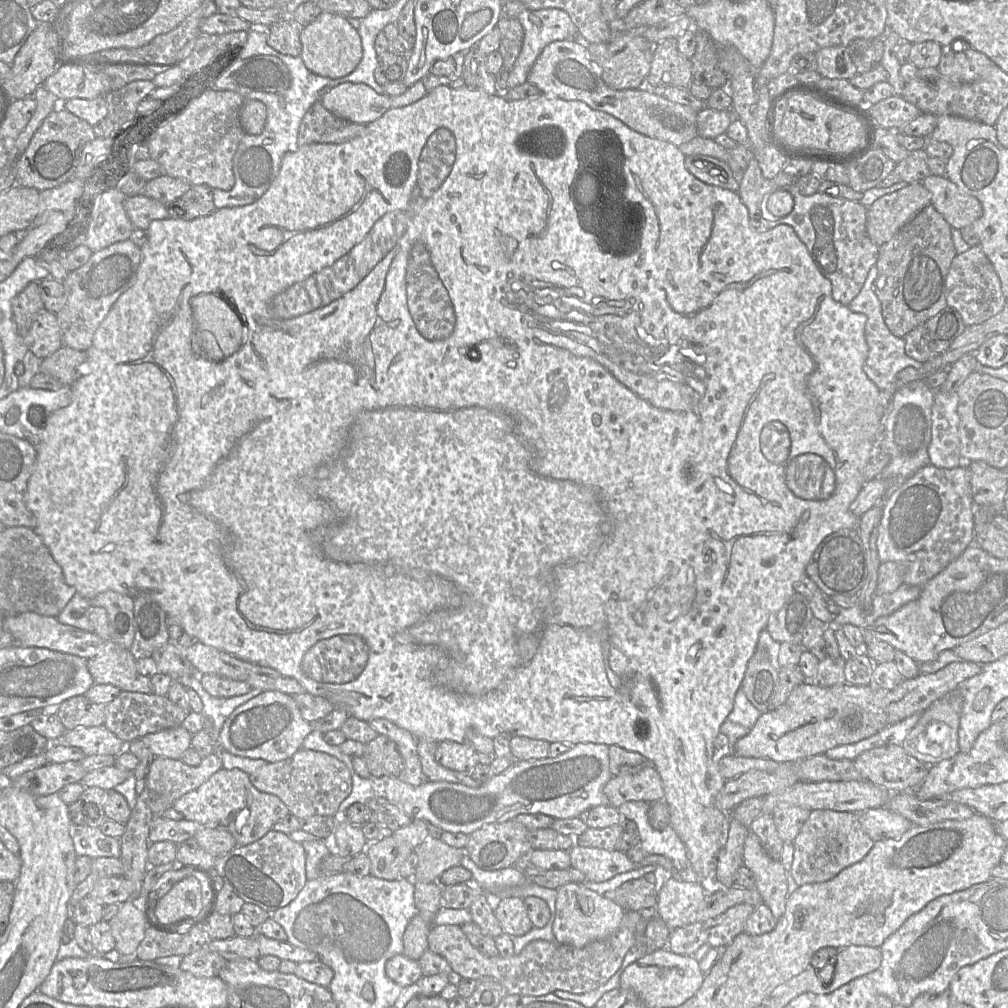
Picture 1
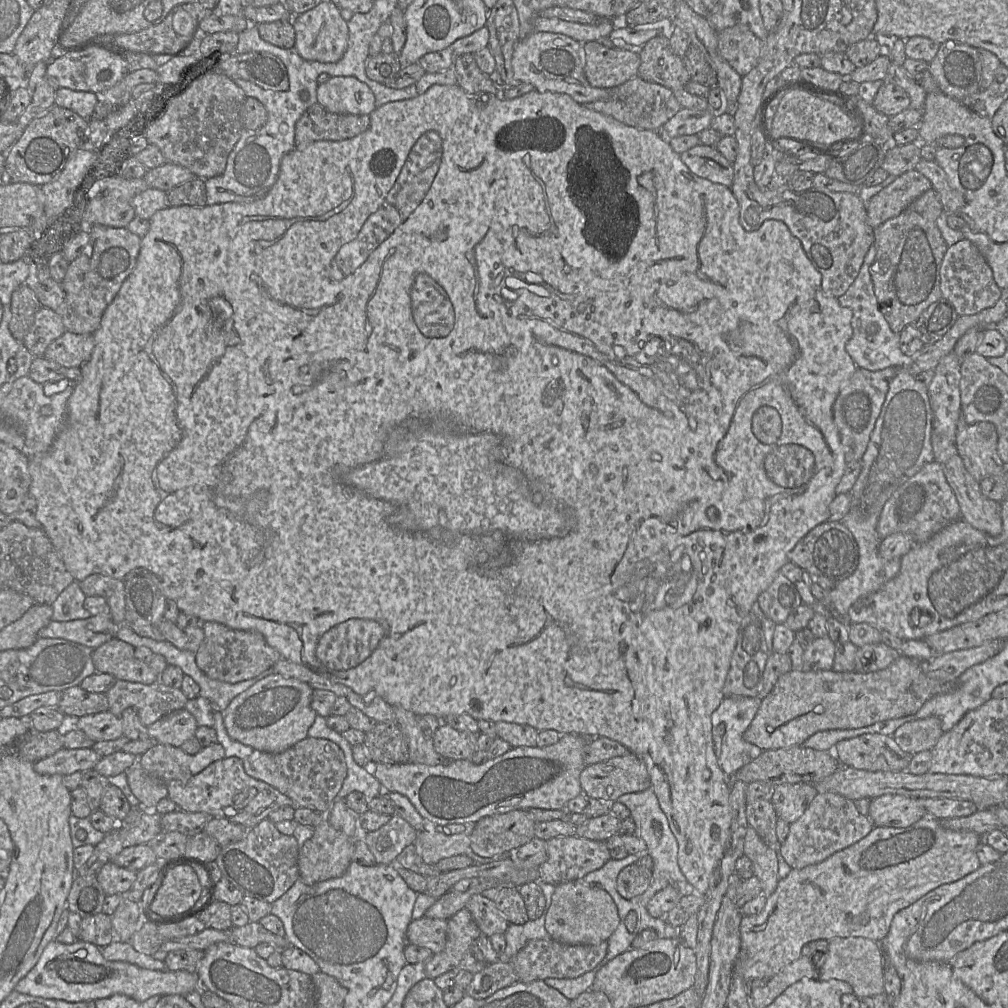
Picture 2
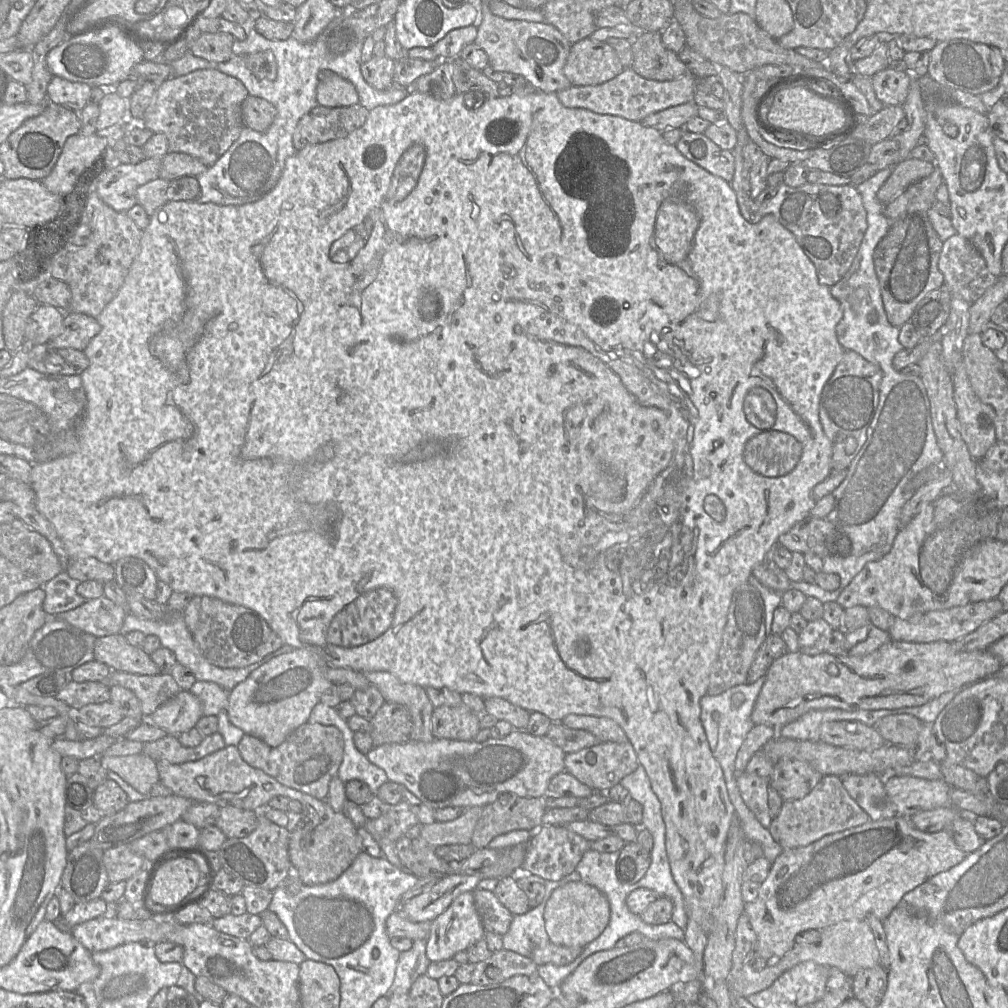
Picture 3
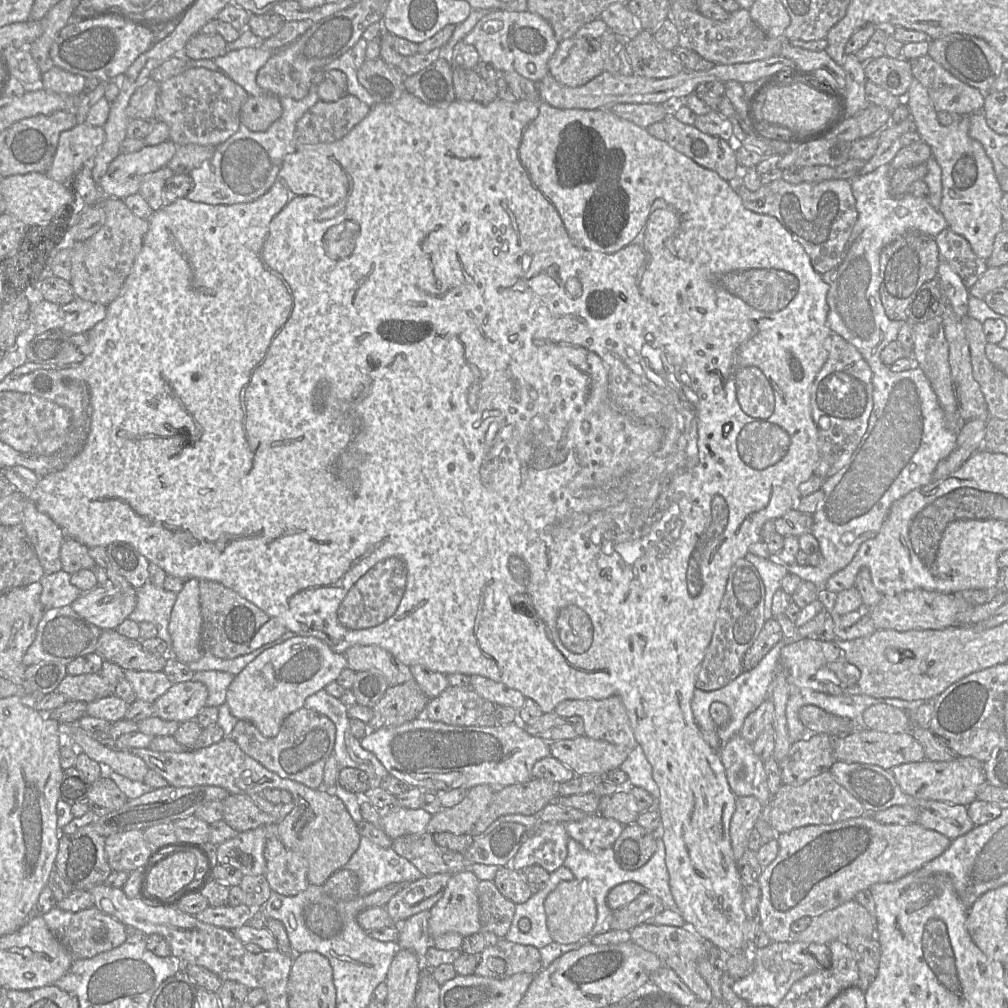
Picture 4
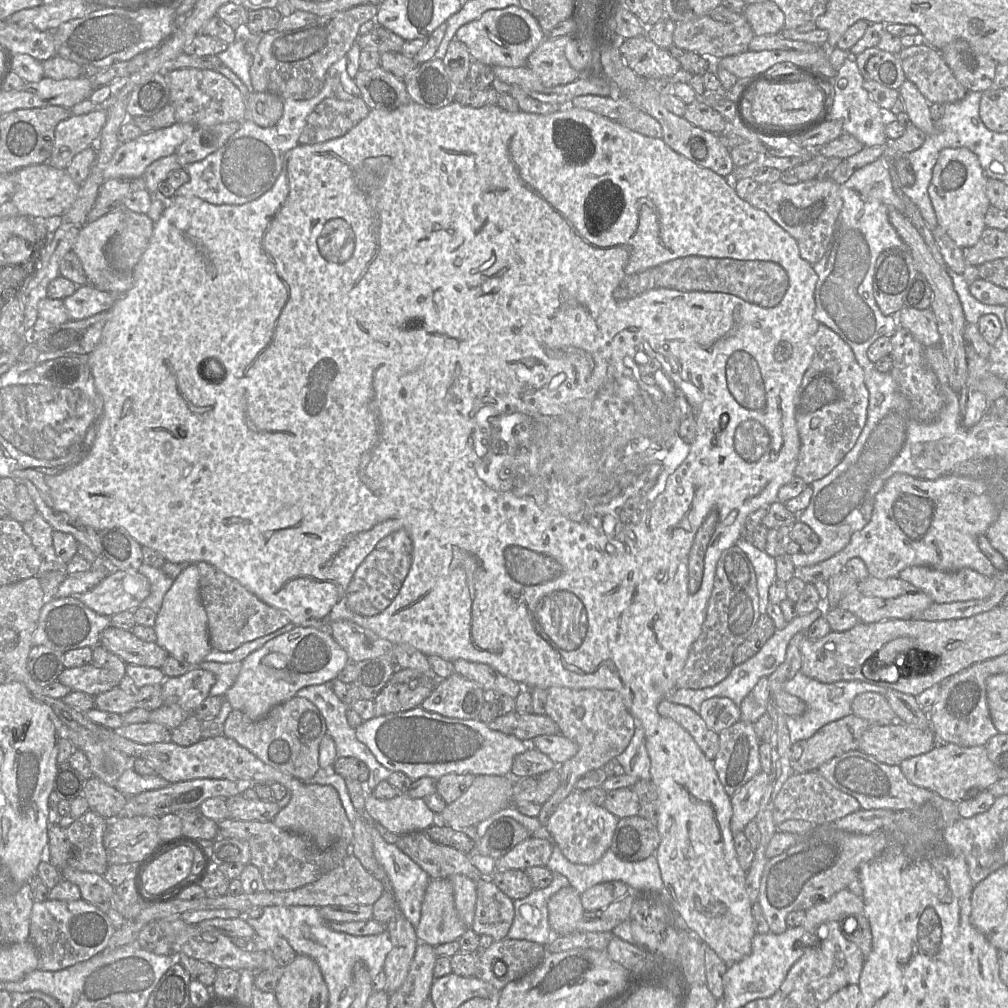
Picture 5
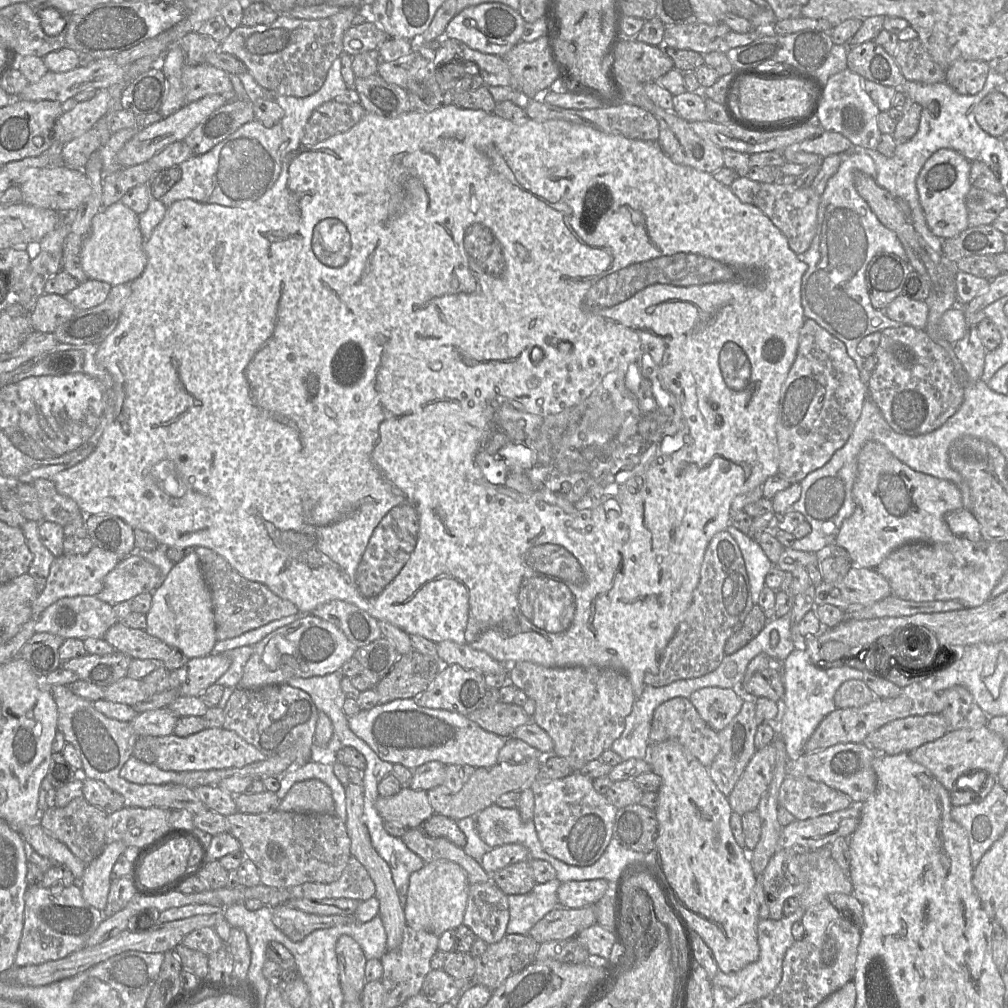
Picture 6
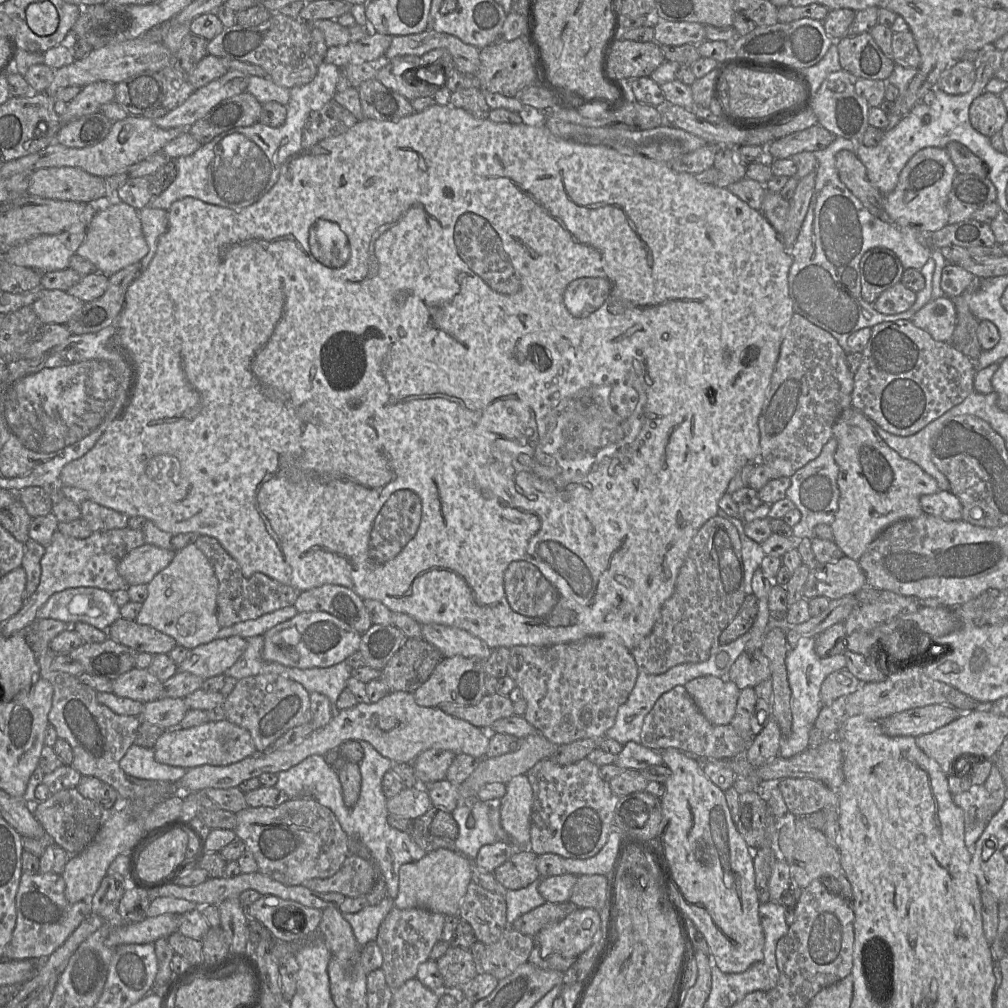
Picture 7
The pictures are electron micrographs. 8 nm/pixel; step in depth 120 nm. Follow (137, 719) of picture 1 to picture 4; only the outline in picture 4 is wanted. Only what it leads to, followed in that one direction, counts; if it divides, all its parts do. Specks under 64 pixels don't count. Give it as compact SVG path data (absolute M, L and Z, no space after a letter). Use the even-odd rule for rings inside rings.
M124 670L124 675L131 684L137 699L152 704L172 686L163 671Z

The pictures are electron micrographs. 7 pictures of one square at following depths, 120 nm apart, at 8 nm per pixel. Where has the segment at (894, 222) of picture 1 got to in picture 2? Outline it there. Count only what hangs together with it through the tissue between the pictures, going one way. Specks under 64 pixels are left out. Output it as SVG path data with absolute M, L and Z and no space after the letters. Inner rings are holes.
M917 169L897 176L866 204L870 226L875 229L885 221L898 216L930 188L931 182Z

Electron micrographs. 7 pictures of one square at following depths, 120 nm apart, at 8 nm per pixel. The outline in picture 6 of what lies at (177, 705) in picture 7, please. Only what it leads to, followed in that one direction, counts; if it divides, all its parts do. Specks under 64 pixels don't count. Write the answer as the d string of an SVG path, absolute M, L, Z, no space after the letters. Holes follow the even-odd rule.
M165 707L139 713L130 724L137 736L160 737L173 734L178 719Z

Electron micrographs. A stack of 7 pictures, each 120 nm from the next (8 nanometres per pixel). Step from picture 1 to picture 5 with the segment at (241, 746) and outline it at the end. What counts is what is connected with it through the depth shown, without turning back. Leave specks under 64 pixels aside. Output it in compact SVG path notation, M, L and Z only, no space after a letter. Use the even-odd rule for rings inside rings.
M295 626L268 641L242 661L238 678L226 692L225 699L232 709L258 721L276 705L297 696L300 689L332 682L349 662L347 652L331 633L313 627Z

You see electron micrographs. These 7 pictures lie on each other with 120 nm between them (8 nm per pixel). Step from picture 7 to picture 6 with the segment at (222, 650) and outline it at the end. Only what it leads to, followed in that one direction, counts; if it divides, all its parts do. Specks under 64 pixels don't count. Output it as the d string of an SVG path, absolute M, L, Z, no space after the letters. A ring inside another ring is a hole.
M209 654L191 658L179 669L170 672L170 689L178 696L198 696L229 669L230 659L226 654Z

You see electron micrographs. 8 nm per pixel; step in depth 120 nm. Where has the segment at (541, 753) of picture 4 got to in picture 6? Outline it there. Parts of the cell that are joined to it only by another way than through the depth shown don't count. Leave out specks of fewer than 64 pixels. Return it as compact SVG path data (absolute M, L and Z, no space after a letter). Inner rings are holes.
M396 699L386 704L378 704L370 710L361 710L348 717L353 733L365 741L383 761L401 764L410 770L430 762L438 761L444 765L470 765L475 768L491 767L498 763L498 753L507 738L485 731L466 716L448 710L431 709L418 706L414 699Z

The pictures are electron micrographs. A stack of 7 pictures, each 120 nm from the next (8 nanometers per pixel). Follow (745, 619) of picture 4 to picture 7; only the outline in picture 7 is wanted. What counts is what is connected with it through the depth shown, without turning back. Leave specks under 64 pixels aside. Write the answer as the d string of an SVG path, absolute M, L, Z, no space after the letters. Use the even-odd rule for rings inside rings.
M716 515L699 529L691 542L685 563L679 571L673 595L663 604L650 634L630 651L638 672L659 675L676 665L708 660L712 649L720 644L720 634L736 617L746 597L741 547L736 527L724 517Z

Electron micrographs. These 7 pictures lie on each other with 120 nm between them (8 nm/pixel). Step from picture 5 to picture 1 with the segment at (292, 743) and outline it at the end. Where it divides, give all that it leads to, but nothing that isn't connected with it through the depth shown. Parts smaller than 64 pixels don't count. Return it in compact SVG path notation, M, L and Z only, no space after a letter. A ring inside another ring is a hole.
M303 748L288 759L267 762L250 774L249 779L257 790L277 796L298 819L333 817L352 790L352 779L343 762L329 754Z

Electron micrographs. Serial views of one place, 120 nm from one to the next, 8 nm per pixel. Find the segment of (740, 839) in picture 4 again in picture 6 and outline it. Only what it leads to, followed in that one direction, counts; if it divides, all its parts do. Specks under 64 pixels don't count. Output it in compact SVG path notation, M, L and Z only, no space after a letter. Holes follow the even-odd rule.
M772 742L756 749L728 796L732 811L742 816L758 808L761 796L772 779L775 756L776 750Z

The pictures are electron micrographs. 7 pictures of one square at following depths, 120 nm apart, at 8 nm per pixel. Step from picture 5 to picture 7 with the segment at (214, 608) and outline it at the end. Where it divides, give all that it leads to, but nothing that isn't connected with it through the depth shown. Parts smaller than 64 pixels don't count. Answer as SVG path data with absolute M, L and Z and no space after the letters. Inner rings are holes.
M198 536L195 545L208 558L218 581L217 618L221 628L256 619L280 608L294 606L301 593L297 588L280 583L261 572L257 572L250 577L244 576L239 563L212 536Z

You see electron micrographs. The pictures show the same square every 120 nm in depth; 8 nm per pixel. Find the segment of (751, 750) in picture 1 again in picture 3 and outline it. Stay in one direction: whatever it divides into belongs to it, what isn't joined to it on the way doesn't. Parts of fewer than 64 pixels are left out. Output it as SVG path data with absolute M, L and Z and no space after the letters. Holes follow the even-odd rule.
M891 640L887 644L882 645L876 651L864 656L850 656L847 653L837 656L837 655L832 655L828 652L824 652L818 655L807 655L807 654L801 653L800 651L798 652L788 651L781 657L774 660L771 666L769 667L767 674L765 675L765 683L762 686L761 692L754 705L754 708L751 714L751 721L754 725L763 724L763 725L773 727L778 731L786 724L795 721L800 716L813 710L827 710L827 709L892 710L892 709L899 709L899 708L905 708L905 707L921 706L939 697L944 693L950 692L955 689L962 689L979 680L982 680L992 675L996 675L1000 667L1001 666L1000 666L999 660L992 653L990 653L989 650L965 652L956 648L954 643L950 643L946 641L936 641L931 643L914 643L914 642Z

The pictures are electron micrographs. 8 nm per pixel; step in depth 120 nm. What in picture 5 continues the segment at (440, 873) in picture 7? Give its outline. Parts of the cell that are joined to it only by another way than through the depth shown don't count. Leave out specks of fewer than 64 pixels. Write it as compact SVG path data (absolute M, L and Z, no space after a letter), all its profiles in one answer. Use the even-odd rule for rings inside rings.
M430 878L421 905L420 921L415 927L419 941L435 947L457 940L467 929L458 917L454 902L453 886L449 878Z

